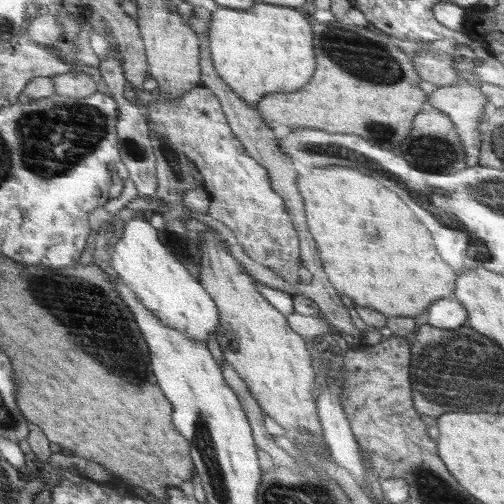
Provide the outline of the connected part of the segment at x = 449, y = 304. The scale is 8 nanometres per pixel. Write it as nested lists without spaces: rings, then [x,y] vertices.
[[[453,296],[444,297],[434,302],[423,318],[430,326],[452,330],[465,324],[467,310]]]

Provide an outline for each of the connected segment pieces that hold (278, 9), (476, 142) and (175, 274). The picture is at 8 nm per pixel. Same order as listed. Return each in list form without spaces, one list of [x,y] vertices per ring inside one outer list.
[[[255,2],[247,9],[220,7],[213,12],[211,20],[211,50],[217,69],[222,78],[232,86],[251,107],[265,94],[294,92],[308,84],[316,70],[316,60],[312,52],[312,30],[310,22],[287,6]]]
[[[458,82],[456,85],[438,87],[437,90],[427,96],[426,106],[422,108],[424,111],[437,108],[450,117],[450,120],[456,126],[461,143],[464,145],[467,167],[479,164],[481,134],[484,128],[484,120],[487,119],[484,115],[484,104],[487,101],[487,97],[478,86],[467,82]]]
[[[140,214],[127,221],[123,237],[115,244],[112,254],[112,271],[133,288],[141,301],[158,315],[168,326],[181,330],[195,341],[207,343],[212,334],[217,334],[221,312],[210,291],[196,278],[192,271],[160,240],[161,230],[150,223],[147,214]]]

